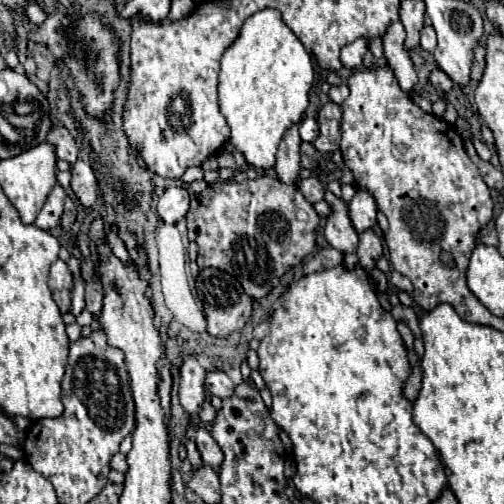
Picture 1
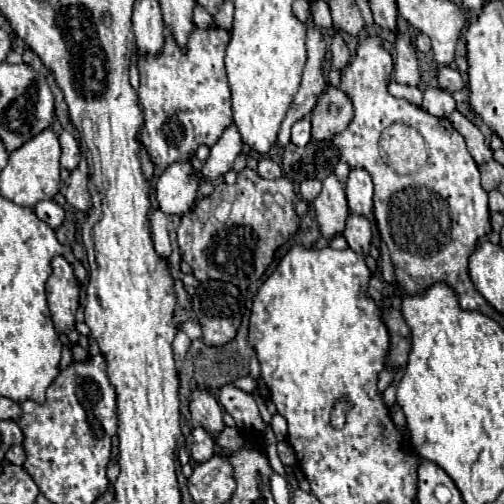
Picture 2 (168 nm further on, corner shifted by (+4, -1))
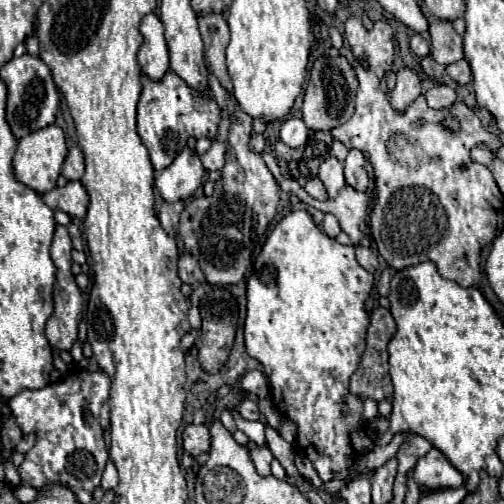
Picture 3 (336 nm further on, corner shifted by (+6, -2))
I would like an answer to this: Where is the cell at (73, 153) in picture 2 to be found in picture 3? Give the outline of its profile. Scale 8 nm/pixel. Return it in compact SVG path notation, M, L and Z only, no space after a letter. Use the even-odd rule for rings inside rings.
M78 146L68 150L62 174L66 176L66 180L80 180L84 176L84 158L82 158L82 152Z

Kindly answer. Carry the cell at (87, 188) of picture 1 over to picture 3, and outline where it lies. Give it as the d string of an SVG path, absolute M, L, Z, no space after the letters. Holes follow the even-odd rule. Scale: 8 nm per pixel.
M78 180L68 182L64 188L54 188L48 194L44 194L42 198L50 208L60 208L62 212L66 212L72 218L84 218L88 204L90 204L88 192L84 190L84 186Z

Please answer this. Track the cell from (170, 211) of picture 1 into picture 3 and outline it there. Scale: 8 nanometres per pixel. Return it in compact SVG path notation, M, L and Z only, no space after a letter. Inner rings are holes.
M184 148L176 160L156 176L156 188L166 202L186 200L202 186L204 166L198 156Z

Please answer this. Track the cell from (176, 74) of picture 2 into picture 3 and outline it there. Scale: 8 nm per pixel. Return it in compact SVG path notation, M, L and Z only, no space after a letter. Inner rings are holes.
M172 70L164 74L162 80L152 80L146 74L142 74L142 94L138 102L138 134L148 148L152 166L156 172L164 170L172 164L176 154L186 148L190 138L210 138L216 140L218 136L218 124L222 120L222 110L212 94L198 92L182 78L178 78Z

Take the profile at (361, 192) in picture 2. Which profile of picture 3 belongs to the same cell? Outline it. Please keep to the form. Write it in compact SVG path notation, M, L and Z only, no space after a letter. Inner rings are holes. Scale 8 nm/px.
M350 150L346 160L344 160L344 178L346 184L352 186L354 190L368 190L370 186L370 172L368 172L368 162L358 150Z

